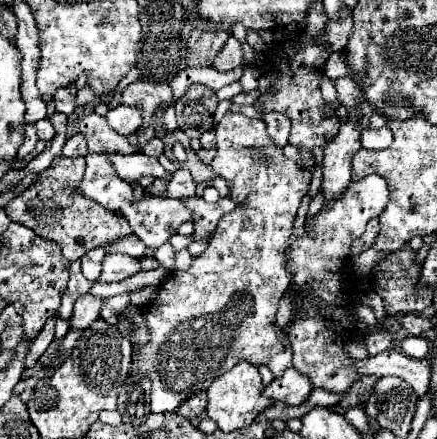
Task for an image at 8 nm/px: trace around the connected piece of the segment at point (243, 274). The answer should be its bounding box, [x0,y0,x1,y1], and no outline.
[131,111,312,413]

